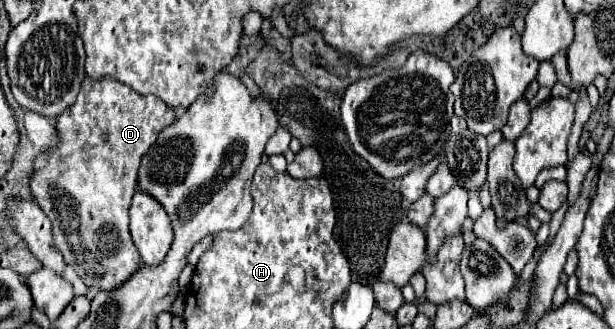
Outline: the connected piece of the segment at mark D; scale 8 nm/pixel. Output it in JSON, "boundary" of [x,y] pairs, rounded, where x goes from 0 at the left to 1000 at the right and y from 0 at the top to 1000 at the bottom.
{"boundary":[[[167,234],[151,246],[135,240],[125,307],[106,331],[89,368],[93,435],[76,453],[73,502],[60,508],[47,538],[47,568],[57,617],[83,666],[86,745],[99,757],[106,799],[115,805],[141,872],[161,884],[190,878],[207,842],[226,818],[229,781],[213,733],[210,708],[210,623],[223,562],[223,520],[229,477],[255,429],[265,392],[288,368],[288,337],[255,295],[236,295],[213,264]]]}

